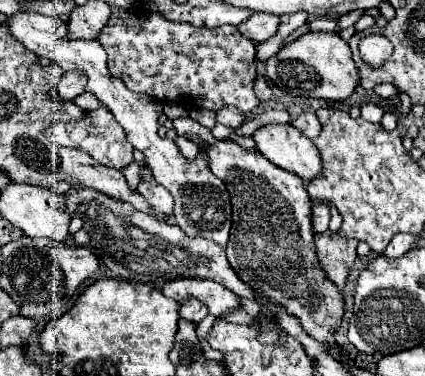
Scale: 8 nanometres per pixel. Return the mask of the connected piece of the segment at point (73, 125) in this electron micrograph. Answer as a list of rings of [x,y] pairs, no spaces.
[[[98,107],[96,111],[88,111],[84,113],[84,117],[80,117],[78,121],[70,121],[70,123],[52,123],[48,127],[48,135],[54,143],[68,147],[68,149],[80,149],[86,151],[88,155],[92,155],[100,165],[104,167],[112,167],[112,169],[126,169],[132,161],[134,161],[134,147],[126,141],[126,133],[122,131],[122,127],[112,119],[114,115],[110,115],[110,111],[106,111],[106,107]]]

